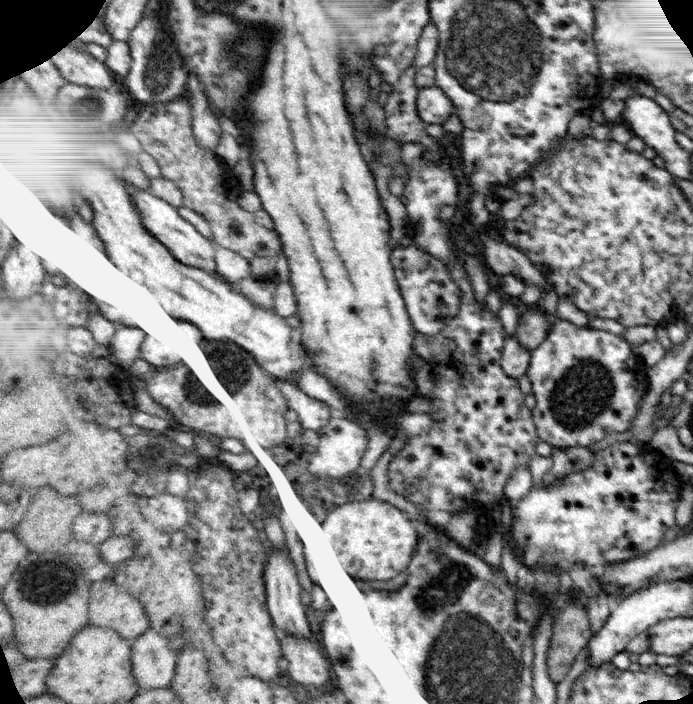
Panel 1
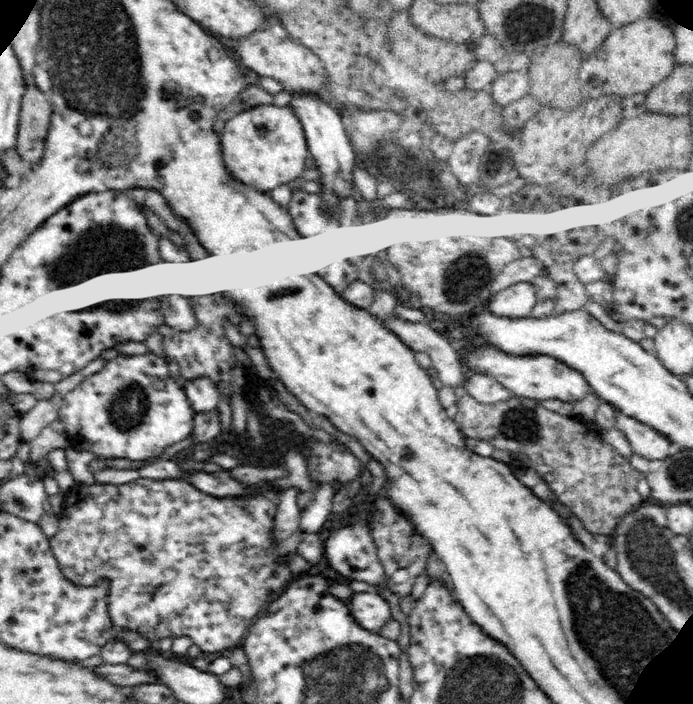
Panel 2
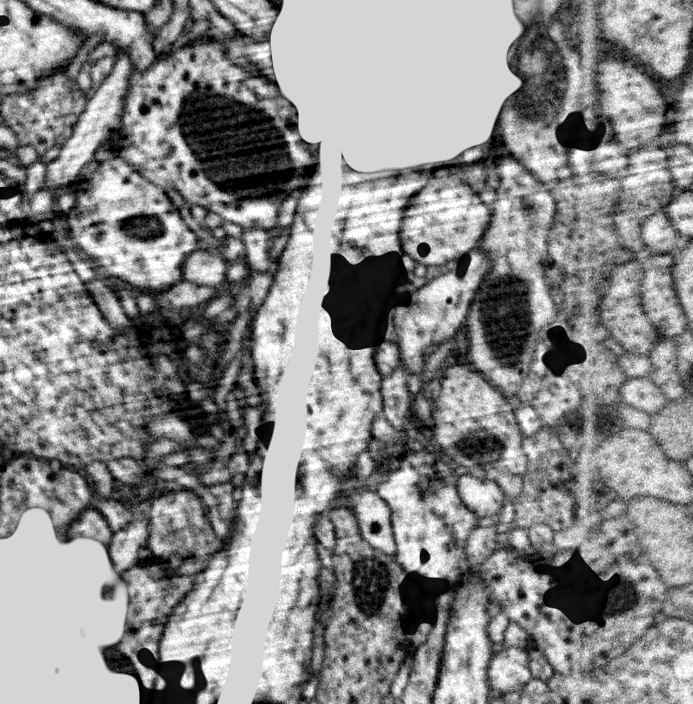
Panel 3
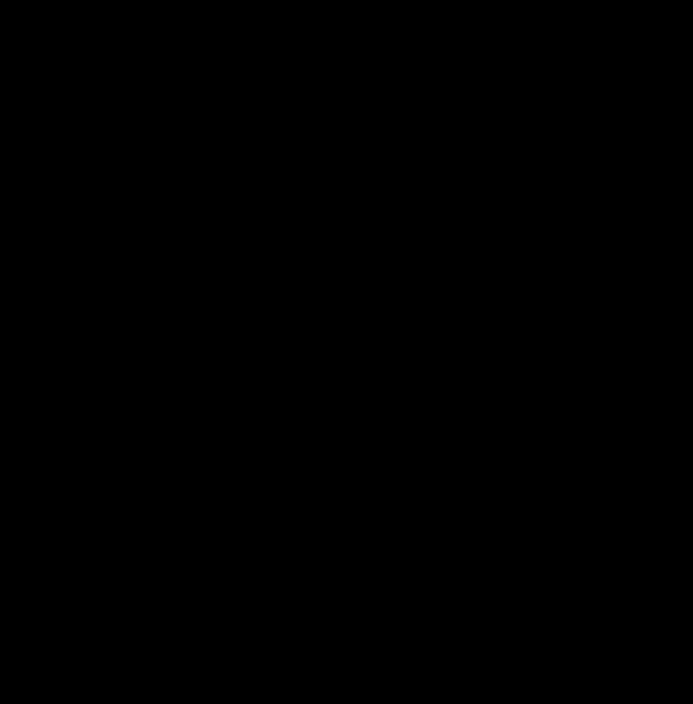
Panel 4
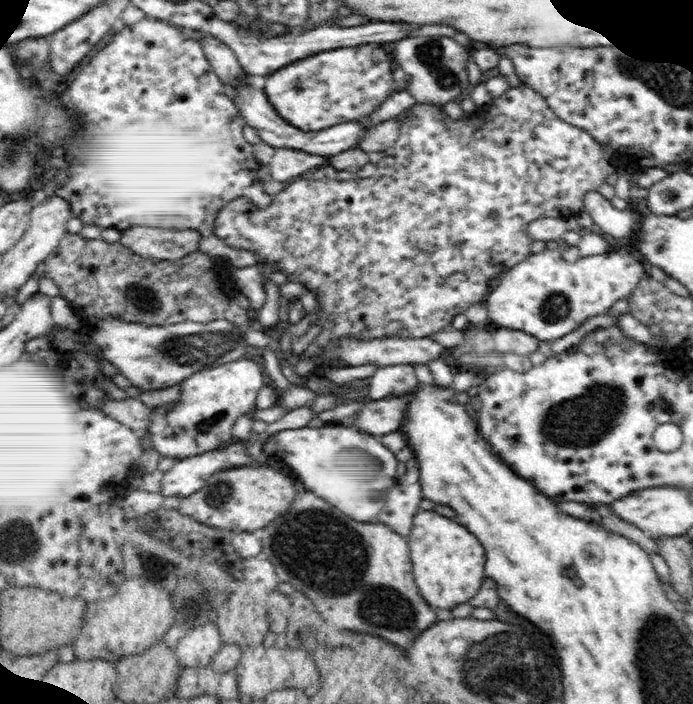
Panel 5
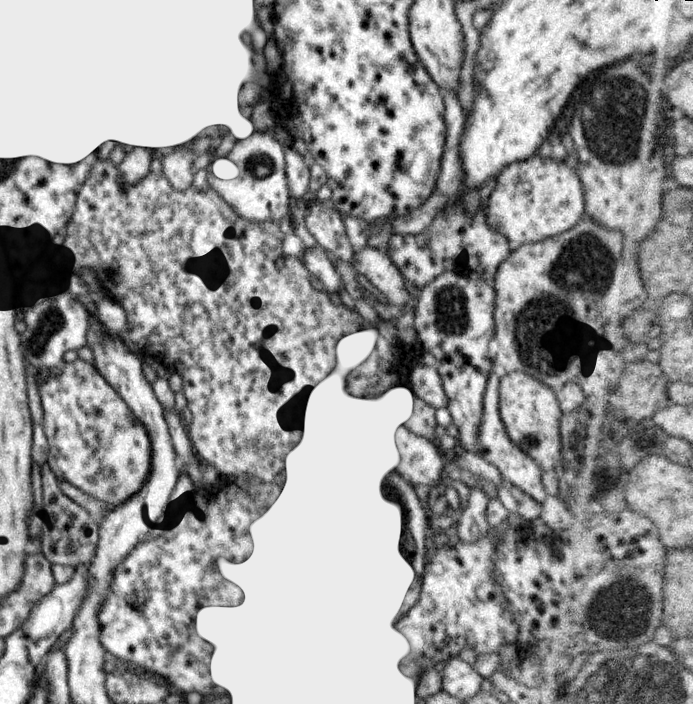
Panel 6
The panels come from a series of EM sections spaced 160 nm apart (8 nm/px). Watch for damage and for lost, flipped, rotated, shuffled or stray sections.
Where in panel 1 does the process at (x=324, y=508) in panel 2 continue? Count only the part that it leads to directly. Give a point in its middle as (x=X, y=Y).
(x=516, y=58)

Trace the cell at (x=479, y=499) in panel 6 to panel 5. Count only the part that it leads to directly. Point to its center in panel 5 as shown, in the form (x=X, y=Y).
(x=135, y=416)

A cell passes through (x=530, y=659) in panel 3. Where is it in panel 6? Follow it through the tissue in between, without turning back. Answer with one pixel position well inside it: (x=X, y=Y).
(x=462, y=680)

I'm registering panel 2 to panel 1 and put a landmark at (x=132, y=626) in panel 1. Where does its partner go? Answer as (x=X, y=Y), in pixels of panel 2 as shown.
(x=425, y=17)

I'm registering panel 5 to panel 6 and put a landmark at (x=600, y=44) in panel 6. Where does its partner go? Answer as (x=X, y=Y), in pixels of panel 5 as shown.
(x=576, y=679)

